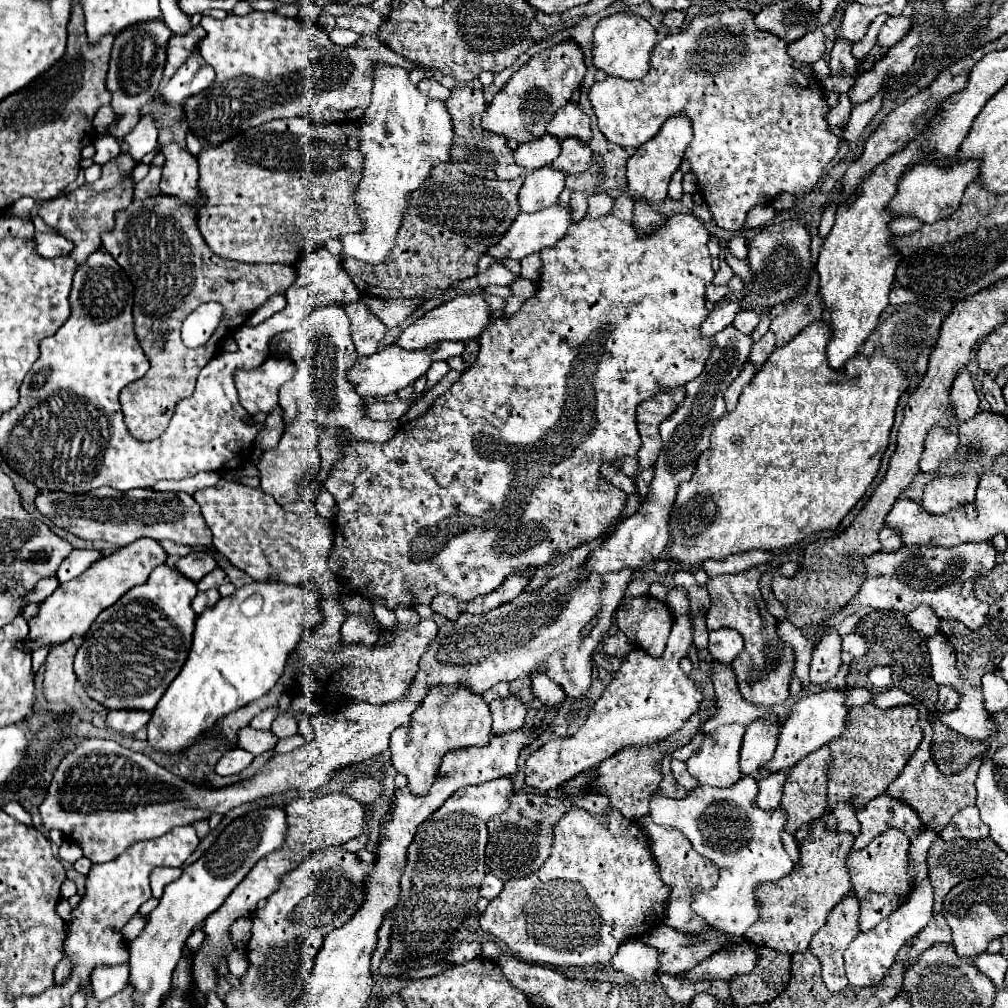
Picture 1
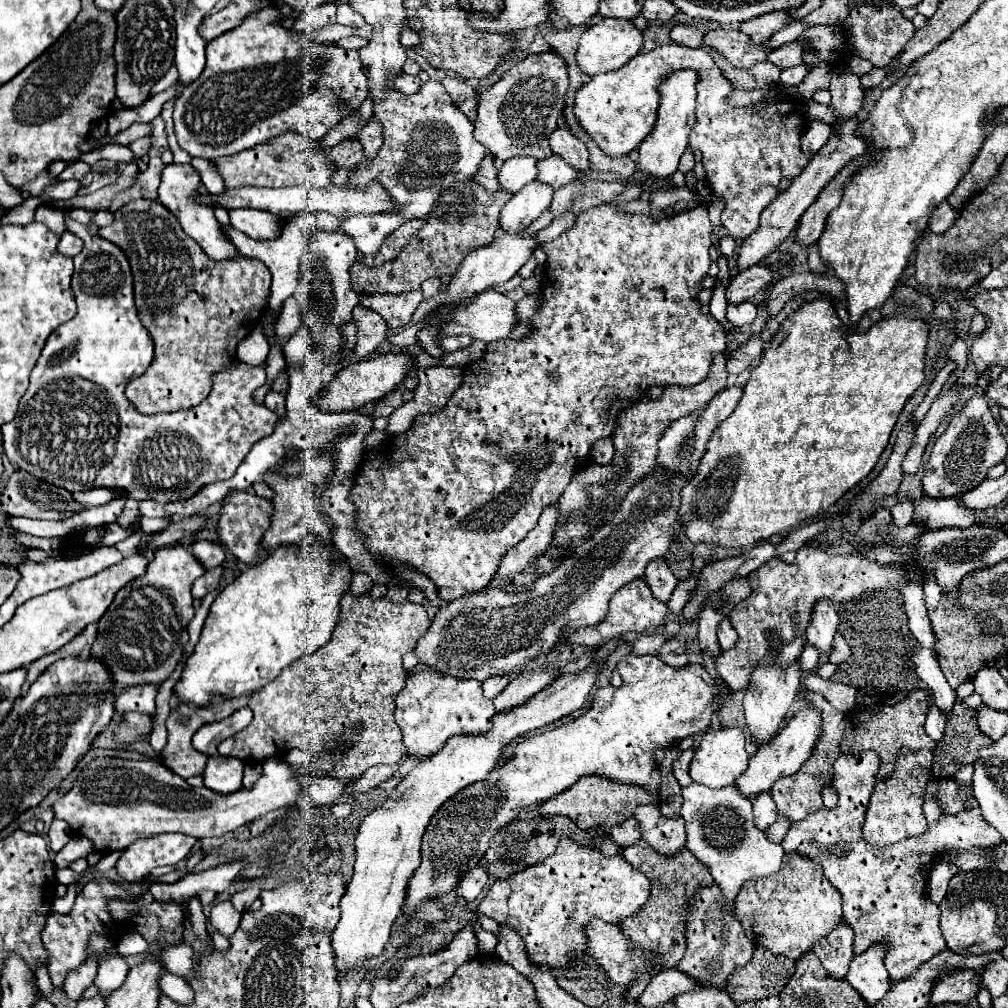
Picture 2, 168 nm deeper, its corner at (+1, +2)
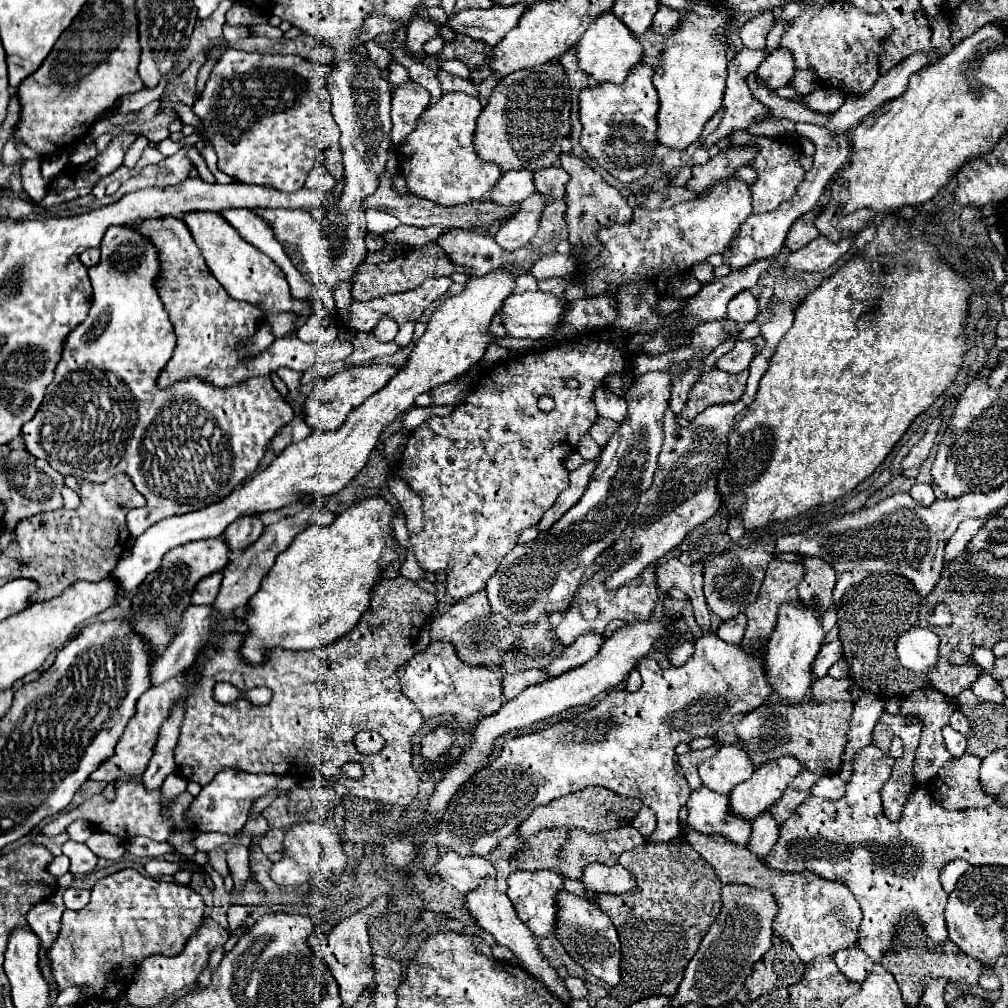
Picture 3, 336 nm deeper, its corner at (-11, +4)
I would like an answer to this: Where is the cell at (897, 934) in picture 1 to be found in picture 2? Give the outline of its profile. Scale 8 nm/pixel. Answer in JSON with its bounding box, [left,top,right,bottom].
[846,941,890,1005]

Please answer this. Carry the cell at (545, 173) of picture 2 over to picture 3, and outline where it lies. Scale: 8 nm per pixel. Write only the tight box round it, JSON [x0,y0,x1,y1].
[534,167,568,201]

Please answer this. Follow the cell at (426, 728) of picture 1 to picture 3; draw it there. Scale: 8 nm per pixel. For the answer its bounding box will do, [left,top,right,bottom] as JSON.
[396,641,502,727]

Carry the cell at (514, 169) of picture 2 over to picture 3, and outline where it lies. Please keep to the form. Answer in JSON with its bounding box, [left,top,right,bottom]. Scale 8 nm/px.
[488,169,534,205]

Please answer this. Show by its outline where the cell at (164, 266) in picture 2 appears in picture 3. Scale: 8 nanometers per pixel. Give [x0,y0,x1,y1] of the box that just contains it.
[136,217,352,387]

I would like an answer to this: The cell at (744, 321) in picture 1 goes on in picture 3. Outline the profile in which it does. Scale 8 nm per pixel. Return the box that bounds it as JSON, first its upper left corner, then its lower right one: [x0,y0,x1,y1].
[726,291,758,323]

